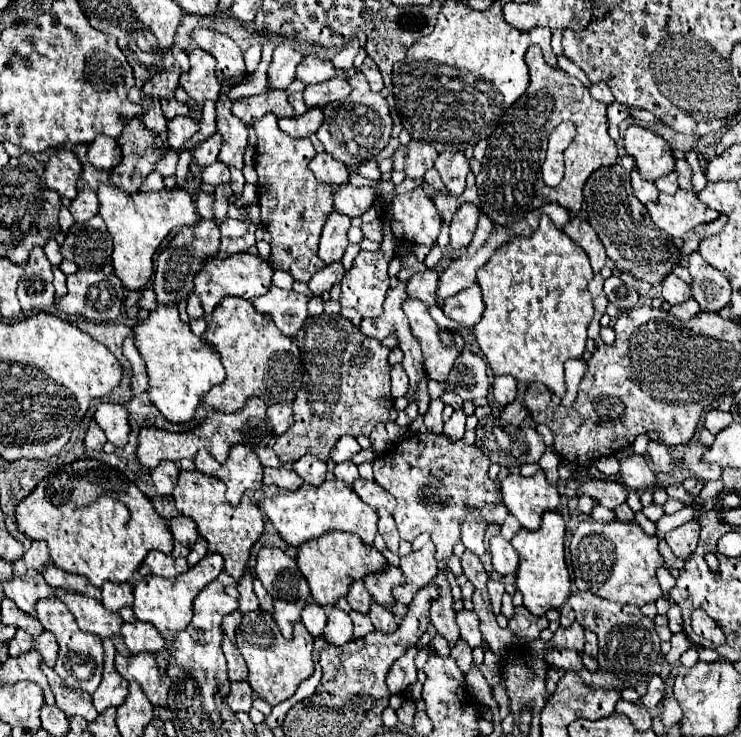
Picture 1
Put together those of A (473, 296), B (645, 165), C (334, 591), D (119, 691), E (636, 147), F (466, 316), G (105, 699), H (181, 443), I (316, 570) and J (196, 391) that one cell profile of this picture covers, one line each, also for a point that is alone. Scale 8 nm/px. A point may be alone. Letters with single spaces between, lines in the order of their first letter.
A F
B E
C I
D G
H
J

